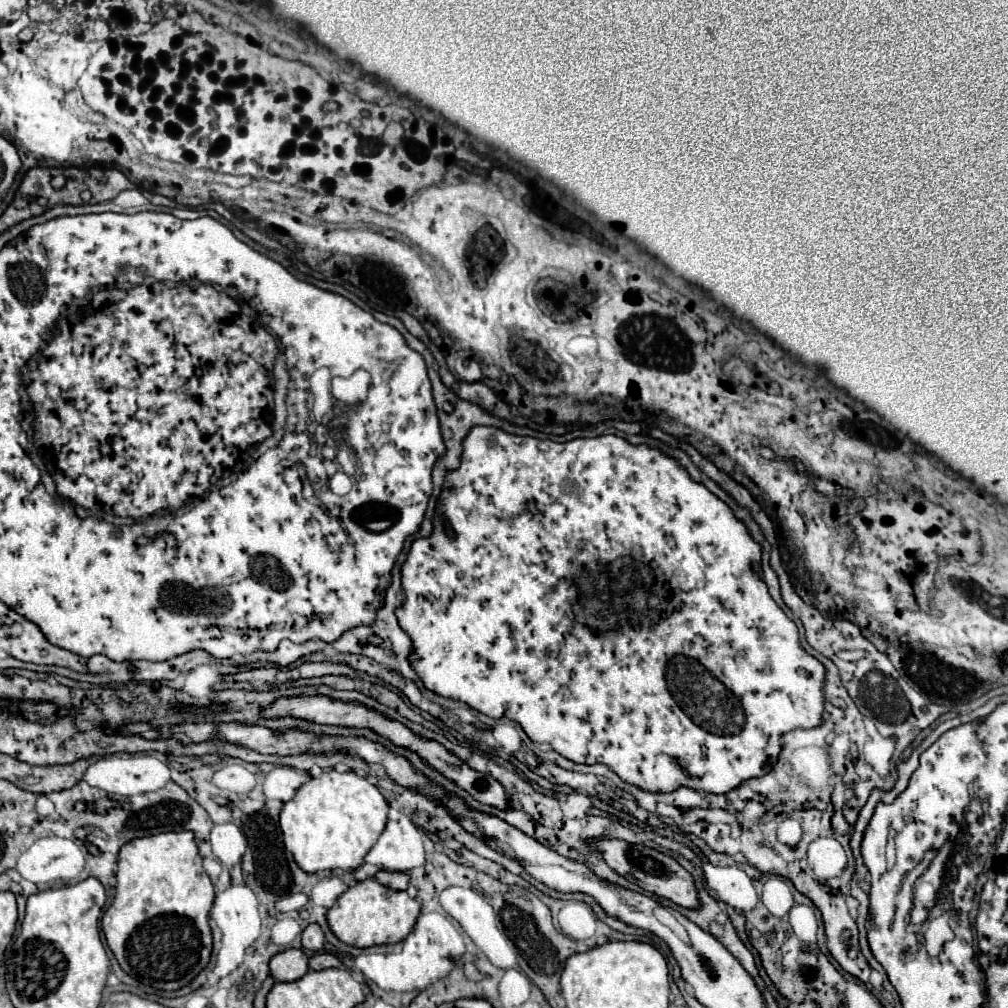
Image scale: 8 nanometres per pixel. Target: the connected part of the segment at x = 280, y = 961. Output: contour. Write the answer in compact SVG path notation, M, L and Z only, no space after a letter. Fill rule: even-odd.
M289 948L271 958L271 976L275 982L295 982L309 970L309 958L303 950Z

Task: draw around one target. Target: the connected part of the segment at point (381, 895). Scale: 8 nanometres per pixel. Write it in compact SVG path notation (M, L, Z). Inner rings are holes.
M367 878L347 888L337 898L337 902L327 910L327 924L341 942L355 948L369 948L375 944L395 944L405 940L415 926L419 910L419 902L409 898L407 892L391 890L375 882L375 878Z

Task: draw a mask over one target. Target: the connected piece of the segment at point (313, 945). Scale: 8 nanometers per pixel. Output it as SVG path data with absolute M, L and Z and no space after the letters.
M309 924L305 930L303 930L303 938L301 938L301 944L305 950L313 950L313 952L319 952L325 944L325 936L319 928L319 924Z

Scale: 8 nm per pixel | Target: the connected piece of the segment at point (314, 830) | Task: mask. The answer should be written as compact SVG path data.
M323 772L319 778L311 778L305 782L293 800L285 802L281 810L281 830L283 830L283 842L285 848L293 854L299 868L307 874L315 874L319 870L357 870L363 864L365 854L371 850L371 846L381 836L385 824L387 824L387 802L381 796L381 792L369 784L365 778L353 774L353 772Z

